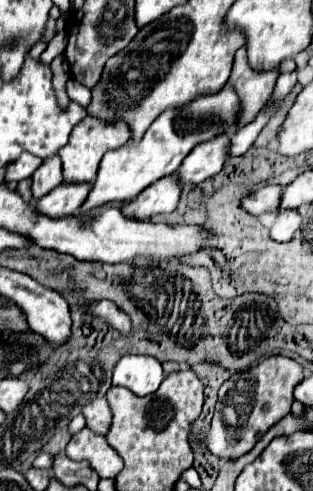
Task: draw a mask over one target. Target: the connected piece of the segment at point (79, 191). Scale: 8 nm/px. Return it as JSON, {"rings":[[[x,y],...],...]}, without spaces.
{"rings":[[[62,183],[38,199],[38,209],[42,209],[42,213],[50,213],[50,217],[62,217],[62,213],[78,213],[90,189],[92,183]]]}

